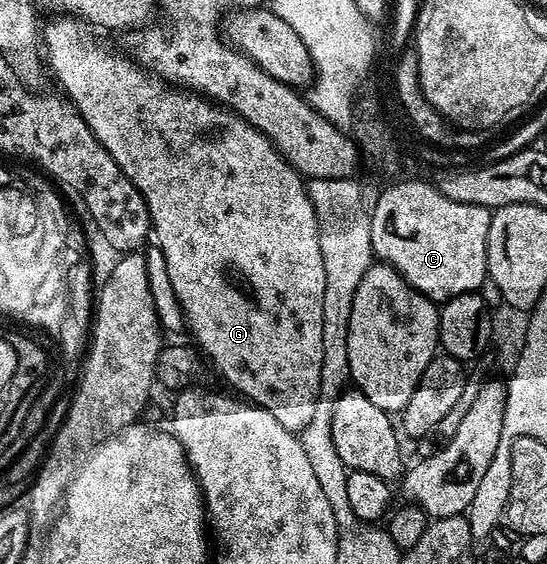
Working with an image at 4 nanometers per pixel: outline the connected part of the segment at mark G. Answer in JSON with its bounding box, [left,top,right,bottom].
[45,40,325,434]

